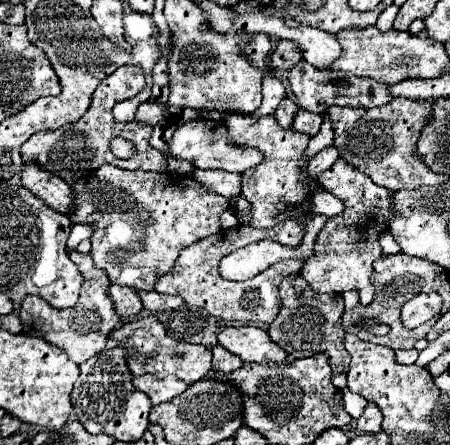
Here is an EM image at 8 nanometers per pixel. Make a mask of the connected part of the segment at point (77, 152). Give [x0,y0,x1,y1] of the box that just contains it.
[19,66,167,182]

